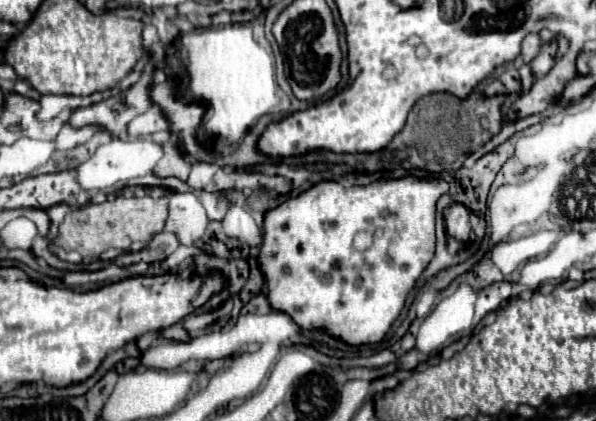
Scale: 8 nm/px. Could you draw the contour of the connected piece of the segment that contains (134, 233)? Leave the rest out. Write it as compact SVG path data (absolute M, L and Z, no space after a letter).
M150 196L144 198L122 198L108 200L104 204L88 204L86 208L76 208L66 214L64 222L58 228L58 236L54 244L64 250L76 250L82 256L98 258L102 252L110 248L128 250L132 242L146 242L148 236L162 232L168 216L168 200L154 200Z

